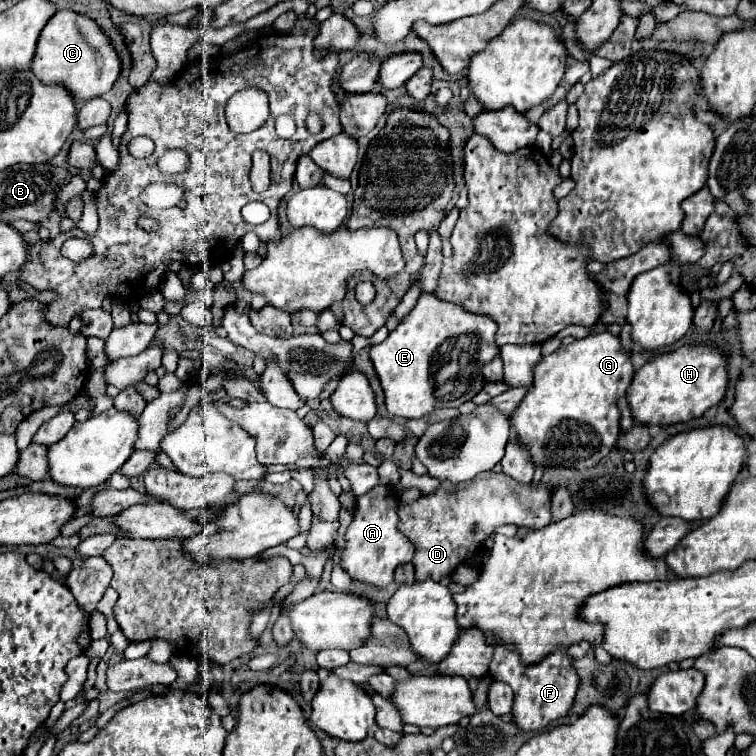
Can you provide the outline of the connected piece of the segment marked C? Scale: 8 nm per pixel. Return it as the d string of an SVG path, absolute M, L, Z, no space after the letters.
M63 10L57 12L41 30L31 70L41 82L59 82L75 96L75 100L85 102L111 90L121 72L121 58L113 44L109 44L109 38L101 32L101 28L97 28L95 20Z

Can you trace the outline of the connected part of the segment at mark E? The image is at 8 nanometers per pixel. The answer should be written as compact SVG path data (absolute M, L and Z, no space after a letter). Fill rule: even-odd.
M433 292L421 294L405 320L381 344L371 348L389 414L423 418L435 408L459 408L463 402L473 400L485 386L481 368L499 354L495 332L497 324L489 316L465 312L459 304L437 300Z

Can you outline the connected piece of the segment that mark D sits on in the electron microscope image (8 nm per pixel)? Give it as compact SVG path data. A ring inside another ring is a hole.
M485 472L465 484L441 482L433 494L423 494L411 504L399 506L399 528L415 542L415 578L431 576L435 582L451 576L453 570L471 558L483 542L503 524L543 528L551 518L551 488L545 484L517 484L503 472Z

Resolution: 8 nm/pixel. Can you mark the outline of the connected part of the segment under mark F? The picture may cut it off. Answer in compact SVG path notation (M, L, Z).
M499 644L499 648L495 648L495 652L493 652L493 660L489 664L489 674L493 676L493 680L501 680L513 688L515 724L525 732L541 730L549 722L563 718L569 712L573 698L577 694L577 686L579 686L577 670L573 668L567 648L553 650L553 654L545 656L537 664L523 664L515 648L511 648L507 644Z

